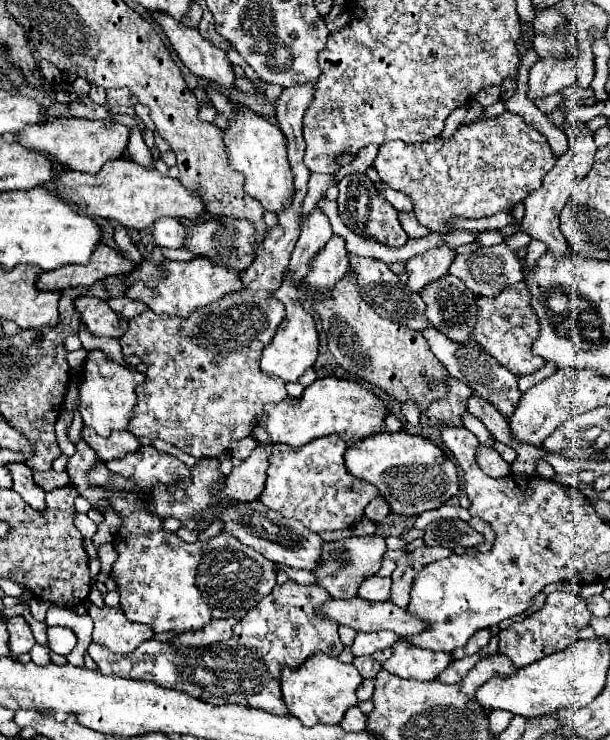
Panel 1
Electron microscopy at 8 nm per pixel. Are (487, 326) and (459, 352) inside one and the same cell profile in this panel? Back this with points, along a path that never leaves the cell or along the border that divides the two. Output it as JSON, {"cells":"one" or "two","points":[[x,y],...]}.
{"cells":"two","points":[[472,338],[475,338],[475,341],[491,357],[494,357],[503,367],[506,367],[518,378]]}

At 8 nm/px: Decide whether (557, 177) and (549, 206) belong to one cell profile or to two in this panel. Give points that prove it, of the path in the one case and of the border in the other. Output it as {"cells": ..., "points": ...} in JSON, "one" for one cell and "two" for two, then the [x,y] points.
{"cells":"one","points":[[554,192]]}

